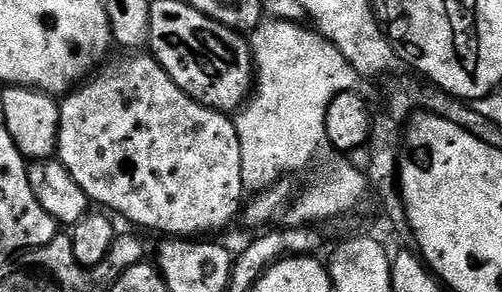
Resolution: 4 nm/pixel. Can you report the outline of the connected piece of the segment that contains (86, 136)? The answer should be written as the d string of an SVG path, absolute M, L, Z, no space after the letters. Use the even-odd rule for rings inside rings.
M131 52L123 57L127 58L108 61L90 81L59 102L58 162L96 207L120 214L135 226L188 240L225 229L245 206L241 140L237 140L234 121L224 111L210 110L190 98L150 53Z

